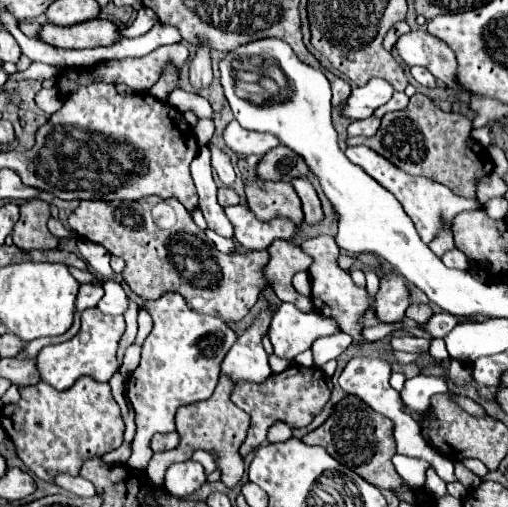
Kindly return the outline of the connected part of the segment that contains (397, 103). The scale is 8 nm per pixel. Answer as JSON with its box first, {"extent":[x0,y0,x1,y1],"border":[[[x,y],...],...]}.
{"extent":[373,92,409,118],"border":[[[395,92],[389,102],[379,106],[379,108],[373,112],[373,116],[375,116],[375,118],[383,118],[383,114],[387,114],[389,110],[403,110],[407,107],[409,99],[404,92]]]}

